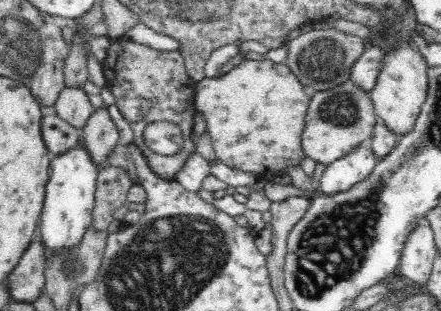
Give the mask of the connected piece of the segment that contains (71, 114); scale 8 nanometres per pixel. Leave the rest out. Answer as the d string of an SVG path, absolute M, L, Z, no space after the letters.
M65 85L58 93L54 106L59 118L66 120L78 129L85 126L93 110L89 96L82 86L74 88L74 86Z

